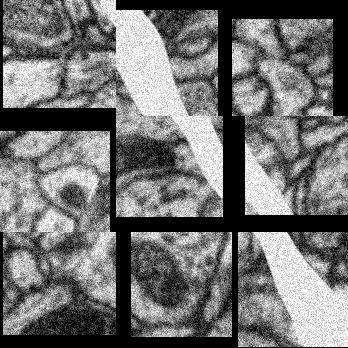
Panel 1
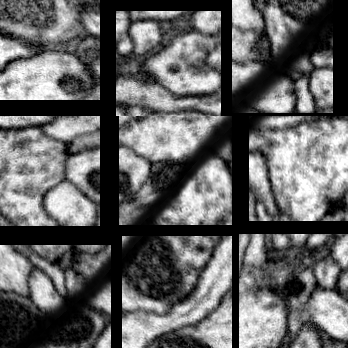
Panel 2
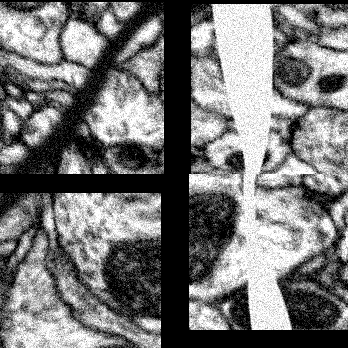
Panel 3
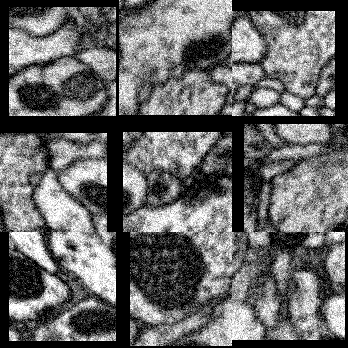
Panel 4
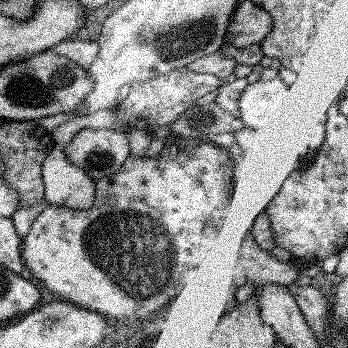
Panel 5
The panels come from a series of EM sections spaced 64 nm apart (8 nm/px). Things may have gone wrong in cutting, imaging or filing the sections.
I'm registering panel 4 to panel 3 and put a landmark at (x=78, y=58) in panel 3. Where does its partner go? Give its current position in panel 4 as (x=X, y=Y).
(x=240, y=52)

